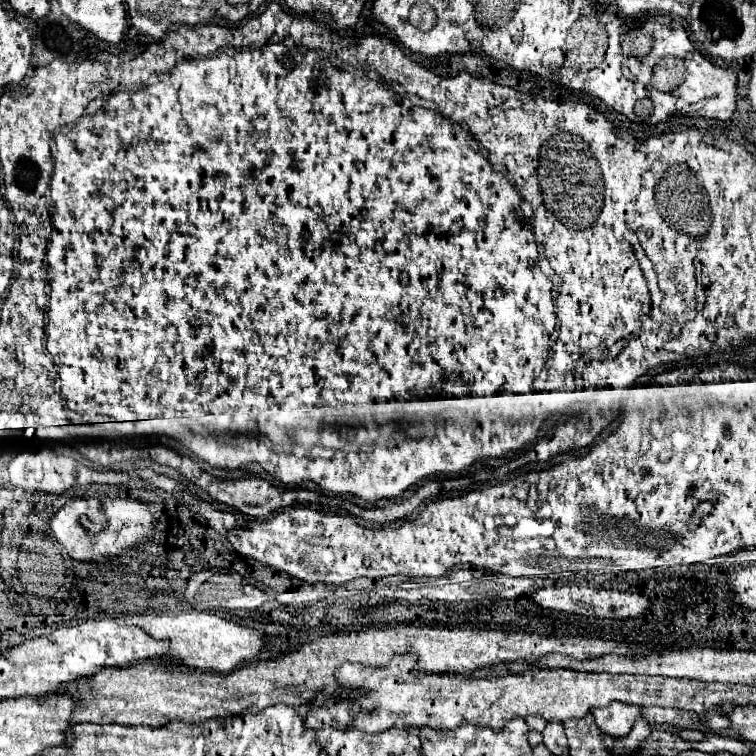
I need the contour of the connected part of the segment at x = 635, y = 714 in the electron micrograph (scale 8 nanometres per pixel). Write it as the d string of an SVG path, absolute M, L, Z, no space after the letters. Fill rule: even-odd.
M615 702L609 708L595 710L595 722L597 722L599 730L605 736L617 736L617 738L621 738L621 736L625 736L631 730L633 722L641 716L639 710L641 710L639 706Z

